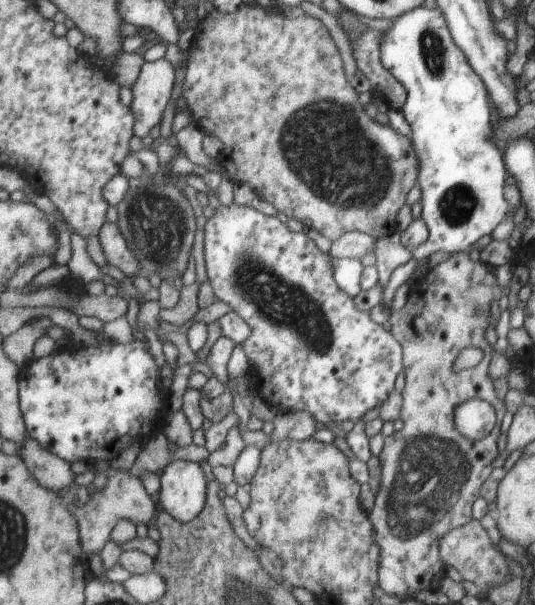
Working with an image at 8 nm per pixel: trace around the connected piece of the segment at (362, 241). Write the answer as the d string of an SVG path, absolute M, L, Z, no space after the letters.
M352 230L331 241L329 256L333 259L360 259L375 250L375 239L367 233Z

